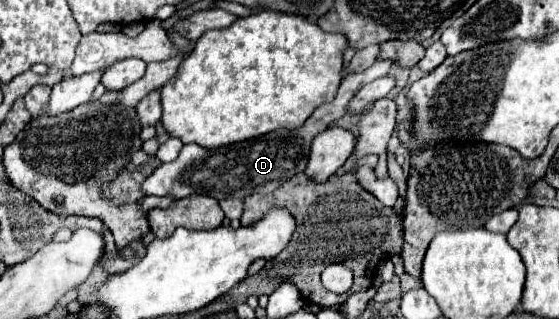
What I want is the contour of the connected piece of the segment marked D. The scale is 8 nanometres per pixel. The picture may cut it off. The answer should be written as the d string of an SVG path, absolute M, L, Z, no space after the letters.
M378 59L372 67L368 67L362 73L354 73L348 75L346 79L342 79L340 89L336 93L336 97L330 103L320 105L314 115L298 129L278 129L272 133L266 133L258 139L250 139L250 141L242 141L242 143L234 143L228 147L220 147L220 149L204 149L200 145L184 145L180 155L170 161L170 163L162 163L142 185L140 189L144 191L144 195L168 195L172 193L176 199L182 197L190 197L190 195L210 195L214 199L226 199L226 197L248 197L252 193L272 193L276 187L280 187L284 181L288 181L290 177L294 177L296 173L302 173L306 169L306 161L308 161L308 153L310 153L310 145L314 135L318 135L320 131L324 131L330 123L334 123L336 119L344 117L348 113L348 103L350 99L356 95L356 91L360 87L364 87L366 83L384 77L390 69L394 67L394 61L390 59Z

